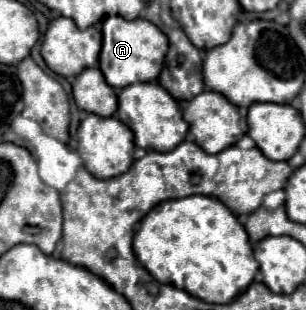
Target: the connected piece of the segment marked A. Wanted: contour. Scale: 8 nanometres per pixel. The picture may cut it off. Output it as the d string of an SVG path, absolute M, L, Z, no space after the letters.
M106 17L102 23L102 53L100 53L100 71L104 73L108 85L122 89L140 81L156 81L164 55L168 51L166 35L146 19L126 21L122 17Z

